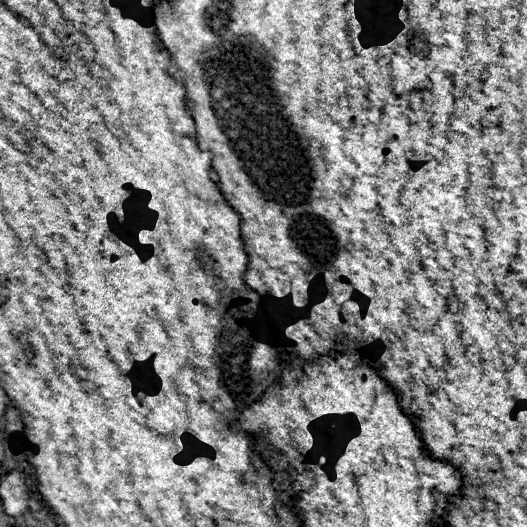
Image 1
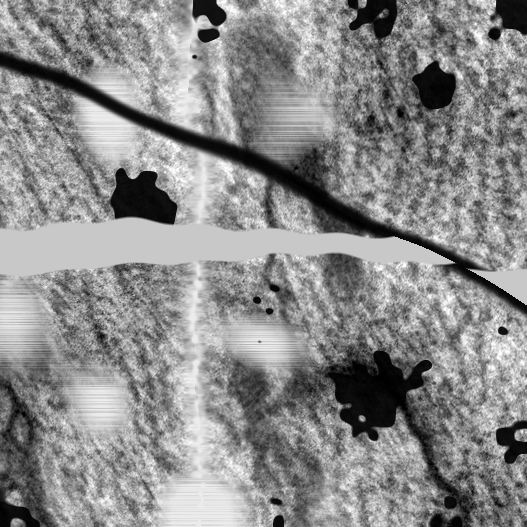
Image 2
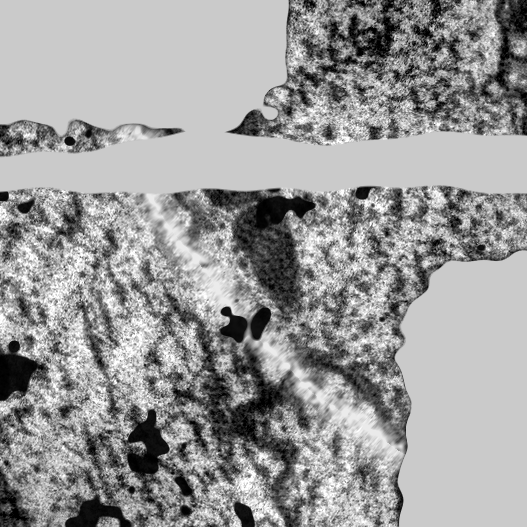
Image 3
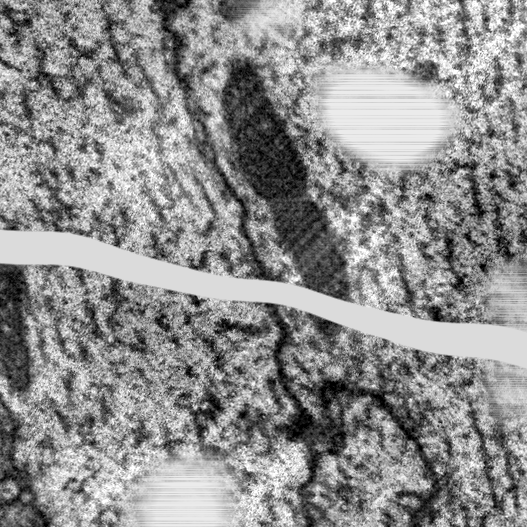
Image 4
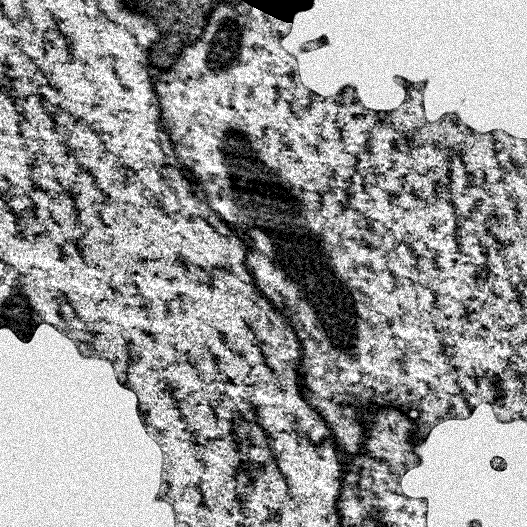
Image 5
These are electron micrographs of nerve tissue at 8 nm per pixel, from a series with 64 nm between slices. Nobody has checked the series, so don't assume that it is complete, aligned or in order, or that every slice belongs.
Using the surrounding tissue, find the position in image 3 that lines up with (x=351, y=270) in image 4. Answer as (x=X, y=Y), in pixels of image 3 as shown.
(x=305, y=274)

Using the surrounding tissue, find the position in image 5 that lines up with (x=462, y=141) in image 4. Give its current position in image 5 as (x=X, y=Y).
(x=456, y=162)

